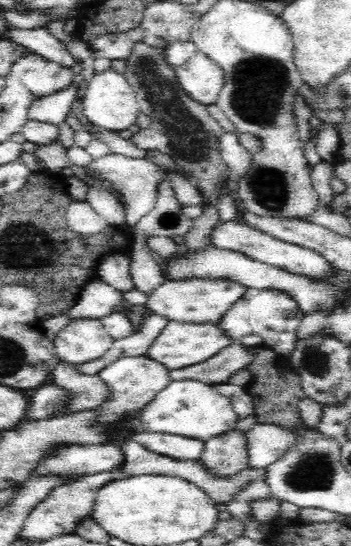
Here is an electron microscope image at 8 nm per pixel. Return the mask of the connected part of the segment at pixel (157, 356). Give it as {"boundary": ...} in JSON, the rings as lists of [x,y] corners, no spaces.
{"boundary":[[[169,321],[165,329],[162,329],[156,338],[153,338],[143,354],[146,359],[162,365],[165,369],[173,370],[201,363],[213,357],[213,354],[227,344],[231,343],[222,337],[222,333],[216,325],[189,325],[188,323],[170,323]]]}

